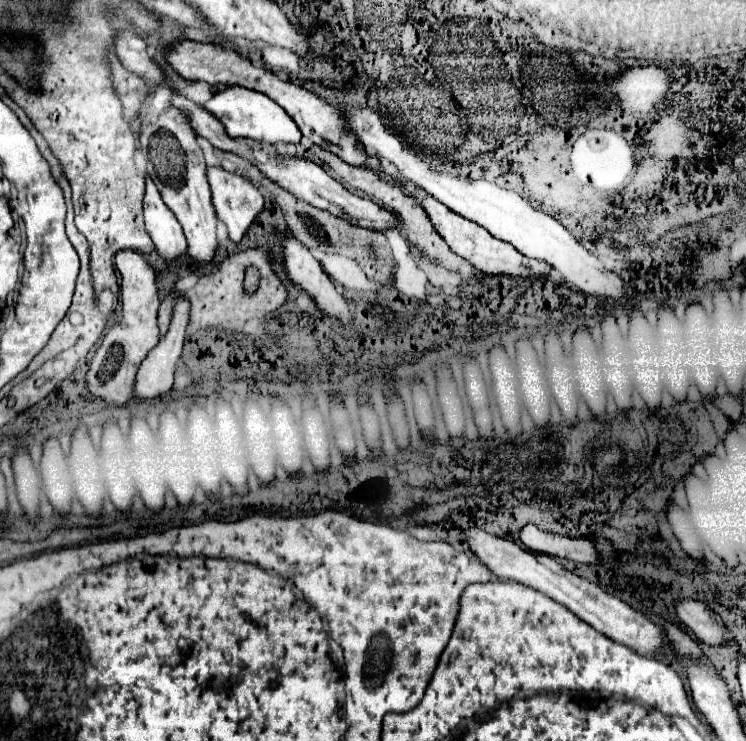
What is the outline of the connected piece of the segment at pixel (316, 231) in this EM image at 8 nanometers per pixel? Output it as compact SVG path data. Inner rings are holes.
M301 214L301 218L303 218L309 234L313 234L315 238L319 238L321 242L327 242L327 240L329 240L329 238L327 238L327 232L323 230L323 226L321 226L315 218L311 218L311 216L307 216L307 214Z

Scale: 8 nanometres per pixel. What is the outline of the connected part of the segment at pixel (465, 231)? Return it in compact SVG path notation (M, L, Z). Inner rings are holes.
M415 188L411 192L421 206L425 208L425 212L429 214L433 226L437 228L437 232L443 236L443 240L451 246L451 250L459 256L463 256L465 260L469 260L473 266L477 266L479 270L487 272L487 274L511 274L511 276L523 276L523 278L545 278L551 274L551 264L543 264L543 260L535 260L535 258L527 258L523 256L517 248L513 248L509 242L495 238L493 234L489 234L489 230L485 230L483 226L479 226L477 222L471 222L467 218L463 218L461 214L451 212L447 206L443 206L441 202L437 202L433 196L427 196L423 190Z

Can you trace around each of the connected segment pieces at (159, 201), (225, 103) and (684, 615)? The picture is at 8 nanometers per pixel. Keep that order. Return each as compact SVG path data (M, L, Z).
M147 176L143 212L145 212L145 228L151 240L155 242L159 256L163 256L167 262L175 262L177 258L181 258L187 250L183 230L179 228L175 214L167 208L167 204L163 204L163 198L159 196L159 190L155 188L151 176Z
M237 84L223 86L217 94L213 94L213 98L205 102L205 110L223 122L229 136L245 136L245 138L253 138L253 140L265 140L271 146L279 140L283 140L283 142L299 142L301 140L299 128L295 128L295 122L291 120L291 116L287 116L287 112L283 112L283 108L279 108L279 104L275 104L271 98L267 98L259 92L239 88Z
M683 600L677 602L679 620L697 636L699 642L707 646L721 646L721 638L729 638L729 630L723 624L721 616L713 612L707 604L699 600Z

